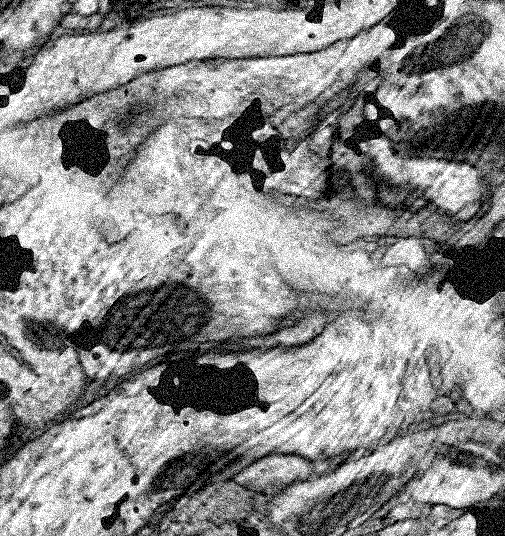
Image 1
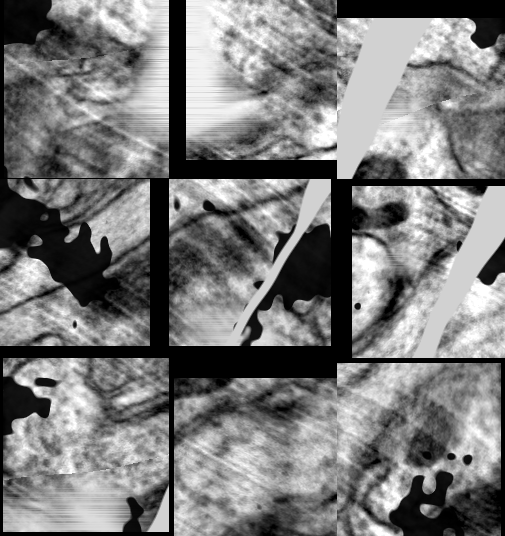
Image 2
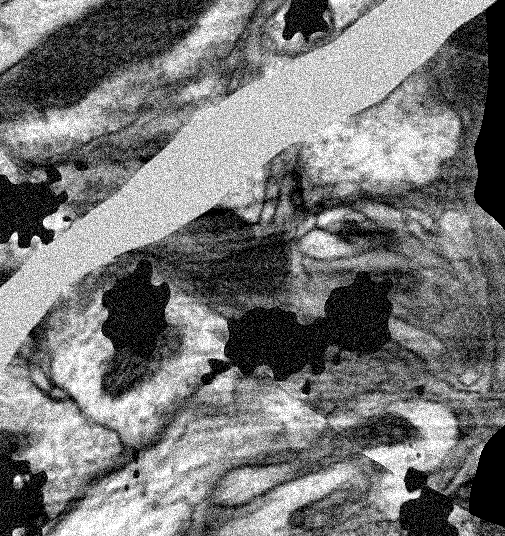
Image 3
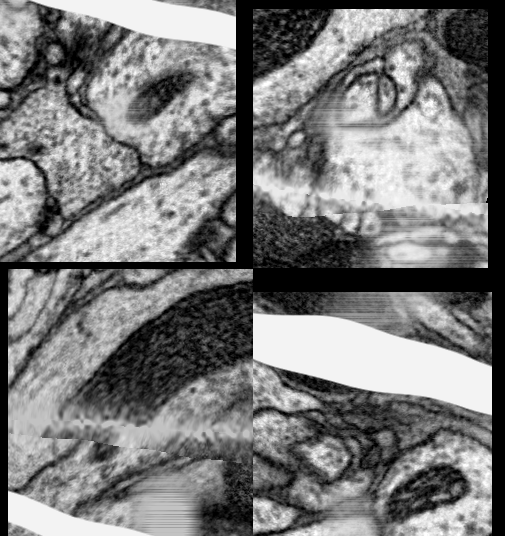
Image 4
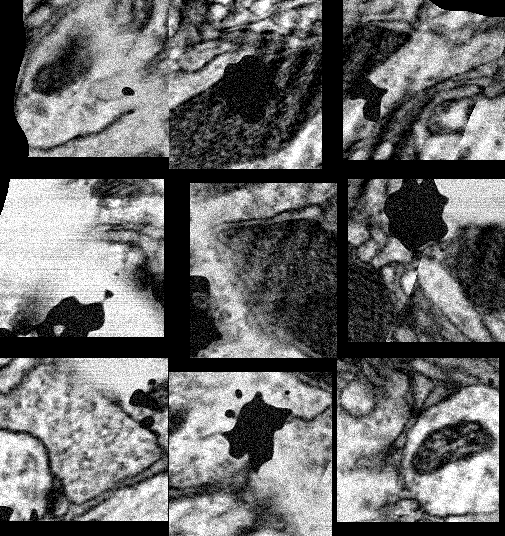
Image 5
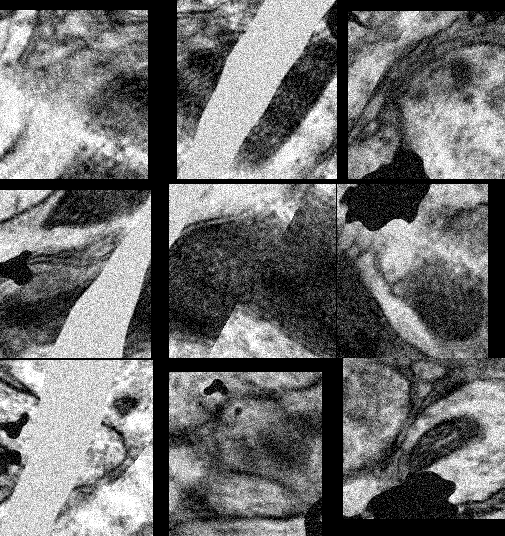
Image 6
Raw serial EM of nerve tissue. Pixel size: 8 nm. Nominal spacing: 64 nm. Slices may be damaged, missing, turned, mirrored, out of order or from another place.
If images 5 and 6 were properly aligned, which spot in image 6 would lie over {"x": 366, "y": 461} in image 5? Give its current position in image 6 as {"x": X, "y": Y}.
{"x": 371, "y": 461}

